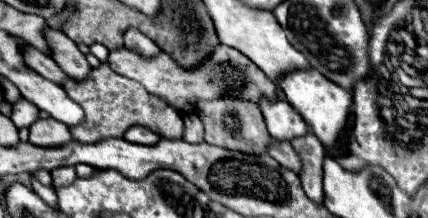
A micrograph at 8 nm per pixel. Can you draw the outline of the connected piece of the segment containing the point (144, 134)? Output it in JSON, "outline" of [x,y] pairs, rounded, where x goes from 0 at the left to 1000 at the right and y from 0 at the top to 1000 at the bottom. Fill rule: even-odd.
{"outline":[[[306,578],[297,606],[292,606],[292,642],[297,651],[311,651],[311,661],[367,661],[376,642],[371,615],[353,606],[348,587],[339,578]]]}

